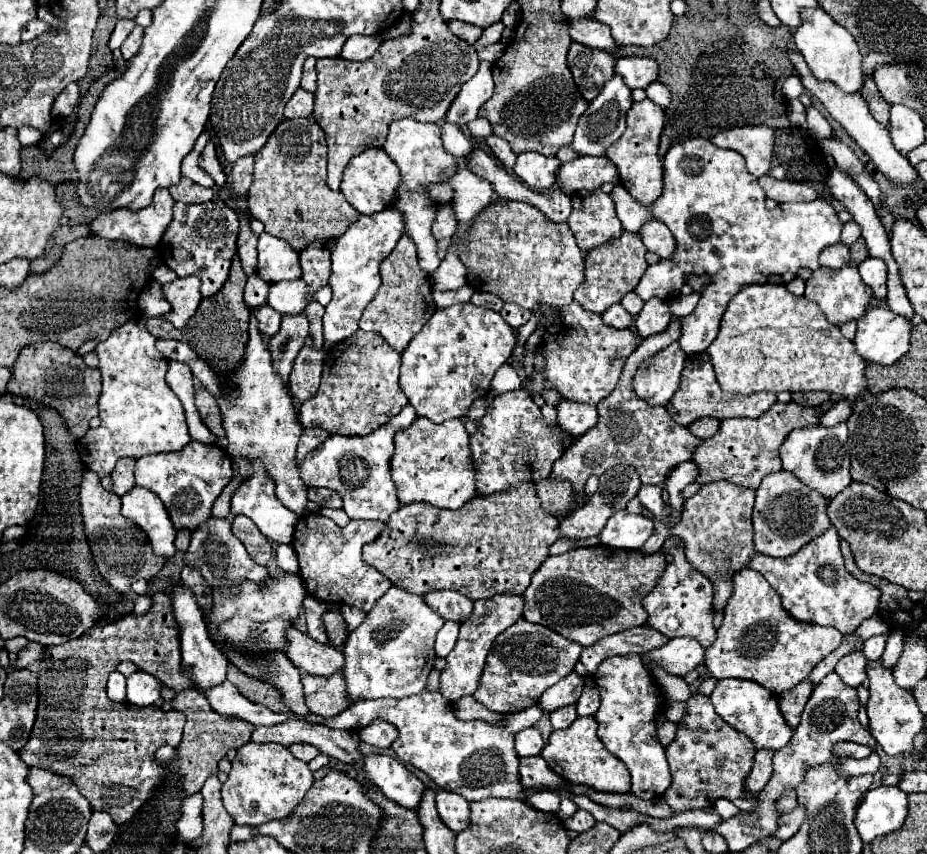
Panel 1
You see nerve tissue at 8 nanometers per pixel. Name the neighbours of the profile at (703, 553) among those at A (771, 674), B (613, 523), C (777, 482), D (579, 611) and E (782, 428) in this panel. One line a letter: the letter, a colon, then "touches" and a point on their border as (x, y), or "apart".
A: touches (732, 586)
B: touches (650, 535)
C: touches (752, 524)
D: touches (647, 554)
E: touches (729, 482)

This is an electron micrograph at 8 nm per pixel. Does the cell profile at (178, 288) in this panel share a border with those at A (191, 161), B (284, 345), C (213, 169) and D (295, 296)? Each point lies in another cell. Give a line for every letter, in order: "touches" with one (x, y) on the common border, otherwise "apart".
A: apart
B: apart
C: apart
D: apart

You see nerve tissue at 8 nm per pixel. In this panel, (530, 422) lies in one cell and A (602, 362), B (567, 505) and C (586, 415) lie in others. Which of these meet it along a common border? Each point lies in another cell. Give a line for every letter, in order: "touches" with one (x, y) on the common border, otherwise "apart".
A: touches (527, 389)
B: touches (542, 478)
C: touches (564, 428)

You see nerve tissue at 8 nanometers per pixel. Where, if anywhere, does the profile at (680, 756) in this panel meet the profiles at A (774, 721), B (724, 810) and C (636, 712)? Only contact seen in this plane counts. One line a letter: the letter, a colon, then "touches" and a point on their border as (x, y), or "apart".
A: touches (731, 725)
B: touches (729, 800)
C: touches (670, 772)

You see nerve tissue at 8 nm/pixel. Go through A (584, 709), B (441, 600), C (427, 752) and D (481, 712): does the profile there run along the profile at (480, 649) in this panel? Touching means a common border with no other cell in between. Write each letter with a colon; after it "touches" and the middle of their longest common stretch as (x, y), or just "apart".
A: apart
B: touches (470, 613)
C: touches (445, 697)
D: touches (462, 696)

